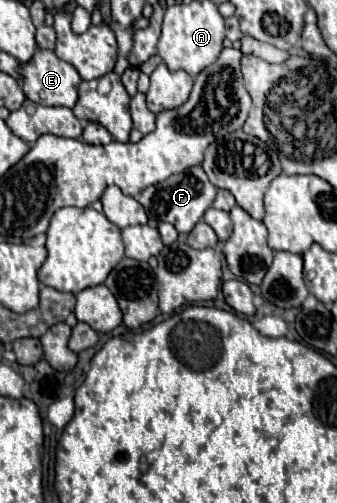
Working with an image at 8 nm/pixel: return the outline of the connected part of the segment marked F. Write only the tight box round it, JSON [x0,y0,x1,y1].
[139,166,217,232]

